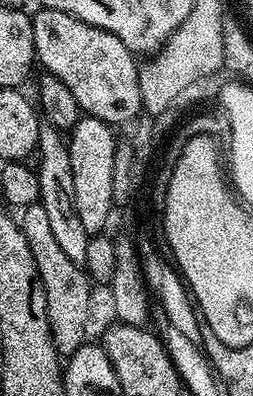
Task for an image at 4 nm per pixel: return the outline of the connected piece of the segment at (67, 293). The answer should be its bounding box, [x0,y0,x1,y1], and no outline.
[18,202,93,354]

